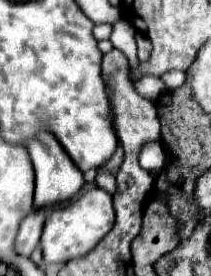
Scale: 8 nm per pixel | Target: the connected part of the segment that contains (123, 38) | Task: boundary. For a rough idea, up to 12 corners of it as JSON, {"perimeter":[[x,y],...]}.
{"perimeter":[[128,20],[114,24],[110,42],[139,65],[134,28]]}

